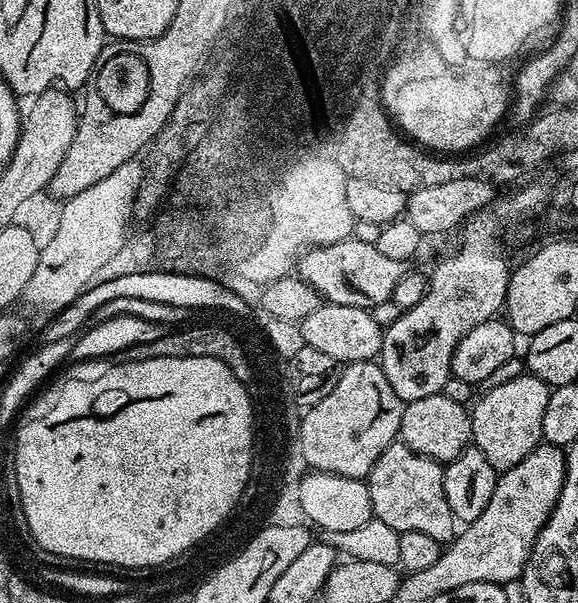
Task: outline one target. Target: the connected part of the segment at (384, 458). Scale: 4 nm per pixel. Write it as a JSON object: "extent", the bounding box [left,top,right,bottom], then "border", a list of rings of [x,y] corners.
{"extent":[366,442,458,546],"border":[[[393,442],[374,462],[370,474],[366,477],[370,492],[370,501],[373,503],[373,517],[386,523],[387,526],[396,528],[400,532],[406,530],[419,530],[422,534],[430,534],[441,546],[447,546],[458,535],[458,522],[450,510],[450,502],[446,502],[444,489],[444,464],[439,460],[431,460],[406,446],[402,442]]]}

